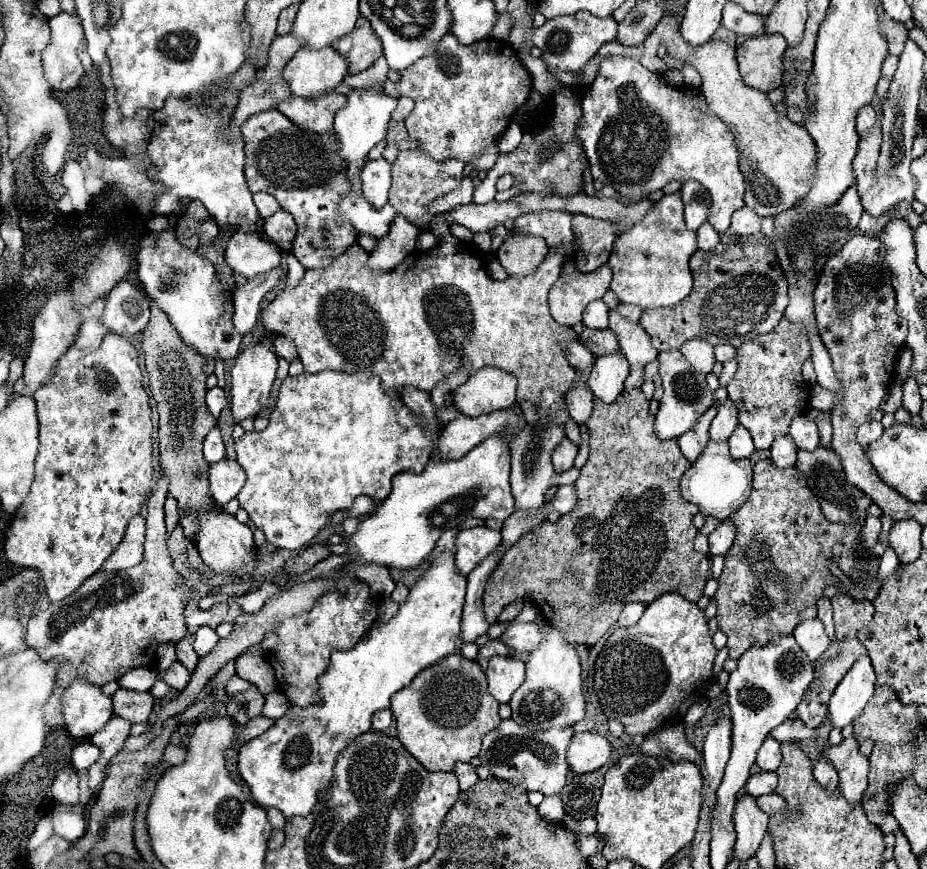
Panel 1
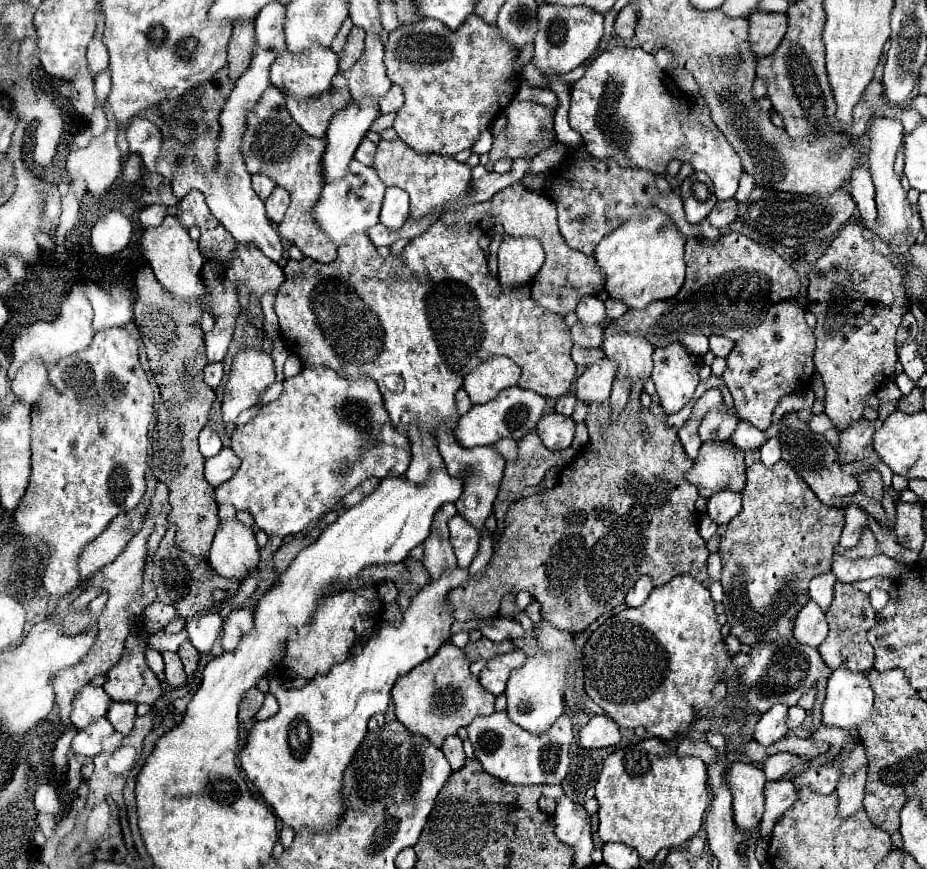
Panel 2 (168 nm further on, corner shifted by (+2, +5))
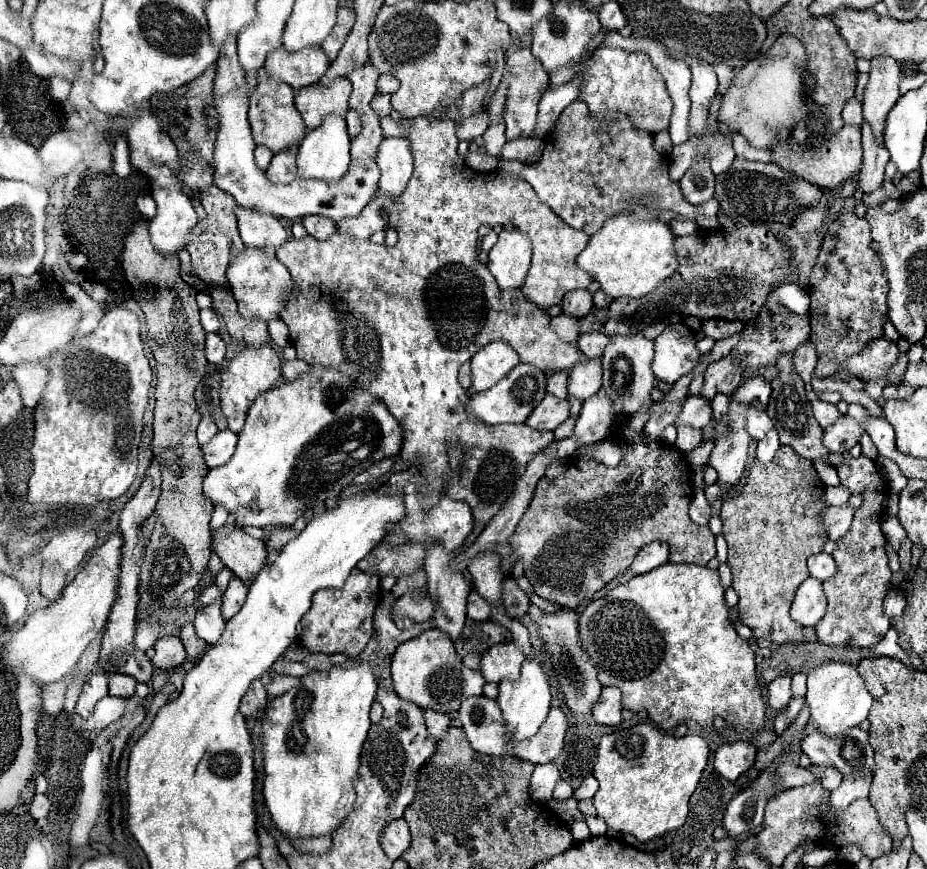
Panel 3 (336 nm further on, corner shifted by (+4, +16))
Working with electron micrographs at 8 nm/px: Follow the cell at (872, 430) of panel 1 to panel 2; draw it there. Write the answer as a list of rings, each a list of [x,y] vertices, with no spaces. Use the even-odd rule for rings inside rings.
[[[867,419],[857,421],[857,423],[851,423],[851,425],[839,435],[839,439],[841,439],[839,447],[841,447],[843,453],[847,453],[849,457],[855,459],[855,457],[857,457],[859,453],[863,453],[863,449],[871,443],[873,433],[875,433],[875,427],[873,427],[873,423],[867,421]]]

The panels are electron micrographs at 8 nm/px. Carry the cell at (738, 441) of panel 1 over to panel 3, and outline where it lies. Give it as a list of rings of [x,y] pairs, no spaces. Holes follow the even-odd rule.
[[[749,406],[749,410],[747,410],[747,432],[751,434],[751,438],[761,440],[761,438],[765,438],[765,434],[769,430],[773,430],[773,422],[767,416],[767,412]]]

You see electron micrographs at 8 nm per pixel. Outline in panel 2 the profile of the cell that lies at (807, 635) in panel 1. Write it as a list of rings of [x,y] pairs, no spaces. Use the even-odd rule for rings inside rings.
[[[809,601],[795,619],[793,637],[809,647],[819,647],[827,637],[827,621],[823,611],[817,607],[817,603]]]

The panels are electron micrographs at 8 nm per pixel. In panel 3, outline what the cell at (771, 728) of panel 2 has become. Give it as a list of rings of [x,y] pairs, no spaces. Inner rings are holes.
[[[791,674],[777,676],[777,678],[767,686],[767,702],[769,702],[769,706],[773,706],[775,710],[781,710],[783,706],[787,706],[789,700],[791,700]]]

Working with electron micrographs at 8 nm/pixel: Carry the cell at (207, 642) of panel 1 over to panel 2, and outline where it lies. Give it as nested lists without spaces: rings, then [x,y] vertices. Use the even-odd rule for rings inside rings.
[[[201,613],[187,619],[185,629],[189,633],[189,641],[193,643],[193,647],[199,653],[209,653],[219,635],[221,625],[223,625],[223,619],[219,613]]]

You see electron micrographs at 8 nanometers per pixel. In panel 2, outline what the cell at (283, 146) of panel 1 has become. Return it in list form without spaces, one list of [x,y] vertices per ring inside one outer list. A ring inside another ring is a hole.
[[[269,87],[259,103],[253,107],[253,111],[247,117],[247,131],[243,135],[241,151],[245,155],[245,165],[249,175],[267,175],[275,181],[275,185],[283,187],[289,197],[289,209],[285,213],[283,223],[279,225],[279,235],[287,241],[291,241],[295,247],[301,249],[301,253],[313,261],[319,263],[331,263],[337,257],[337,245],[319,229],[319,225],[313,219],[313,205],[319,201],[325,179],[323,179],[323,167],[321,157],[325,151],[325,139],[317,139],[307,135],[289,115],[285,109],[283,93],[277,91],[277,87]]]

